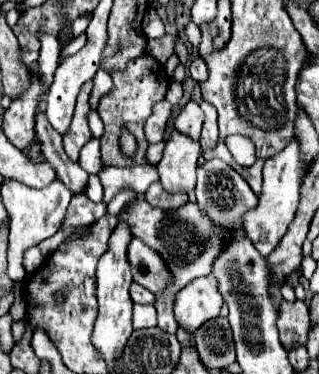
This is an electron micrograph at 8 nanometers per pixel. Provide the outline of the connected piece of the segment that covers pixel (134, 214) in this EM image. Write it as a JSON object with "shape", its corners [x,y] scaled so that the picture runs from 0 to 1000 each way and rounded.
{"shape":[[[448,524],[423,535],[423,545],[392,551],[379,561],[379,583],[404,599],[411,626],[436,642],[448,642],[467,663],[480,663],[486,674],[498,674],[498,684],[511,684],[511,701],[524,701],[530,727],[536,727],[536,759],[524,770],[524,781],[492,781],[486,786],[486,824],[498,840],[498,877],[511,877],[517,888],[549,893],[555,888],[555,856],[542,845],[542,797],[549,781],[561,781],[561,770],[574,770],[580,759],[592,759],[605,743],[624,738],[649,738],[668,722],[674,695],[693,684],[693,674],[712,658],[718,626],[668,599],[668,588],[630,567],[630,556],[618,551],[618,540],[586,540],[549,561],[511,561],[511,556],[486,556],[473,551]]]}

